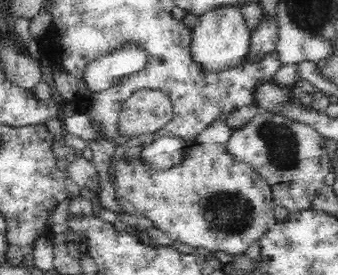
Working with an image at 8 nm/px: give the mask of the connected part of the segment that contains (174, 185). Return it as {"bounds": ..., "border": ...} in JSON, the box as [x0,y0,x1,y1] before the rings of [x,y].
{"bounds":[110,142,278,255],"border":[[[198,142],[187,147],[186,156],[182,162],[166,170],[153,168],[142,157],[116,158],[114,166],[110,168],[110,179],[115,194],[132,204],[138,217],[146,217],[154,222],[153,230],[162,230],[170,240],[178,240],[188,244],[195,250],[207,251],[213,254],[226,252],[232,255],[246,255],[248,248],[270,230],[278,221],[274,217],[274,197],[271,186],[254,171],[249,163],[234,160],[226,154],[223,144]]]}

